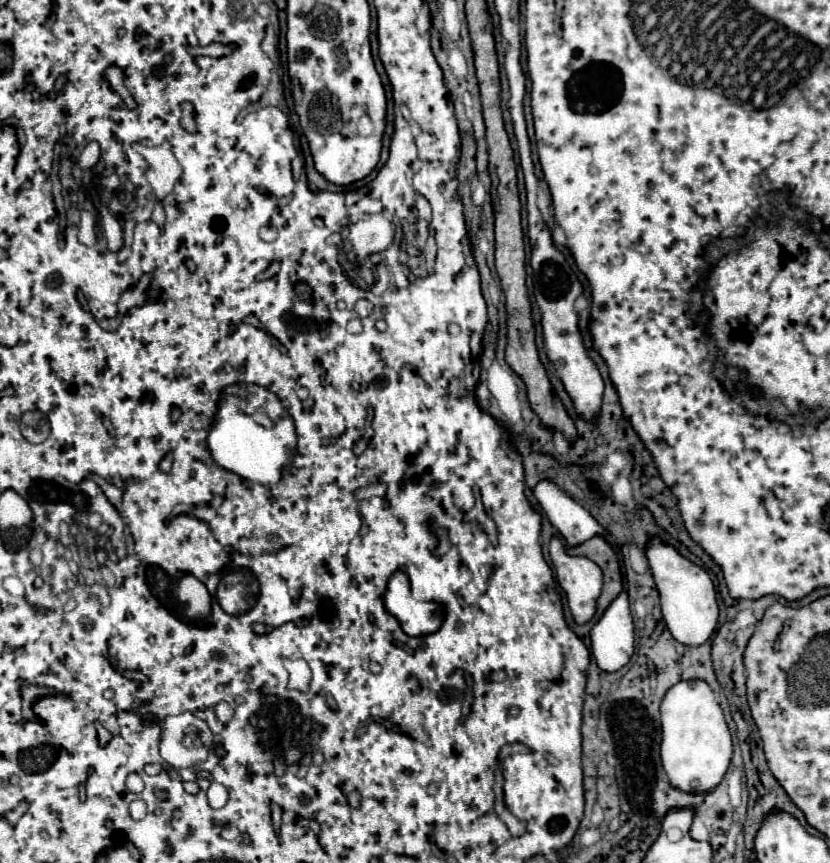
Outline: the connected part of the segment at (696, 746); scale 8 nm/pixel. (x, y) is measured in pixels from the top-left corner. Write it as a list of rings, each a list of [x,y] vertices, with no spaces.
[[[701,679],[675,683],[661,703],[661,761],[669,783],[681,791],[711,791],[717,787],[731,763],[733,743],[729,725],[713,689]]]

